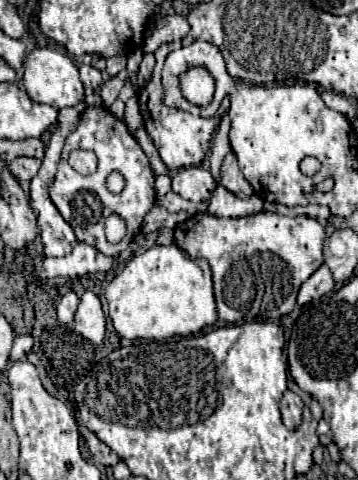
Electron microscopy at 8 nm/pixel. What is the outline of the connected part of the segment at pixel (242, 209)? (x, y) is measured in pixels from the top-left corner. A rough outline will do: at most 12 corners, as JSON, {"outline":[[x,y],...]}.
{"outline":[[216,186],[208,214],[218,218],[250,216],[262,210],[262,200],[248,200]]}

